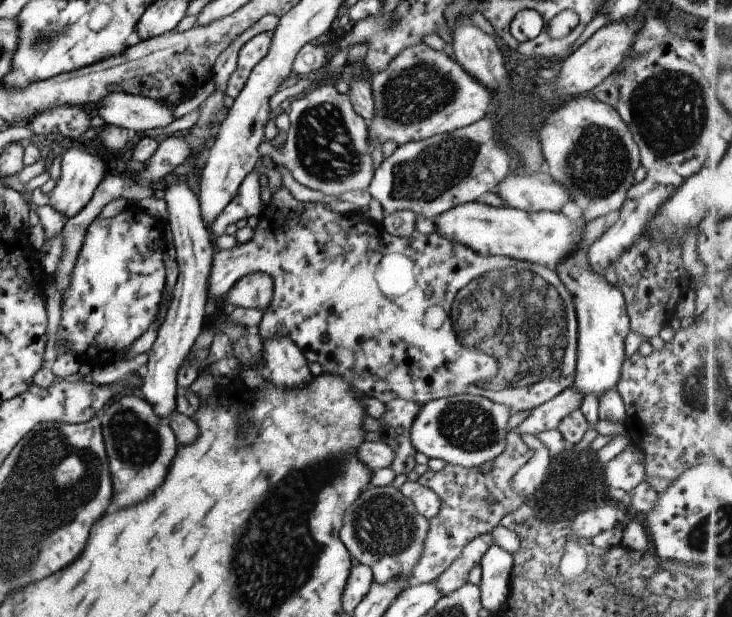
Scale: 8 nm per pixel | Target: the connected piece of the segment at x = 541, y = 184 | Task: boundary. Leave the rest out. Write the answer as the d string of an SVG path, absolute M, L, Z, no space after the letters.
M538 172L534 176L507 175L497 186L497 194L506 207L526 212L558 212L570 202L568 190L558 184L549 172Z

